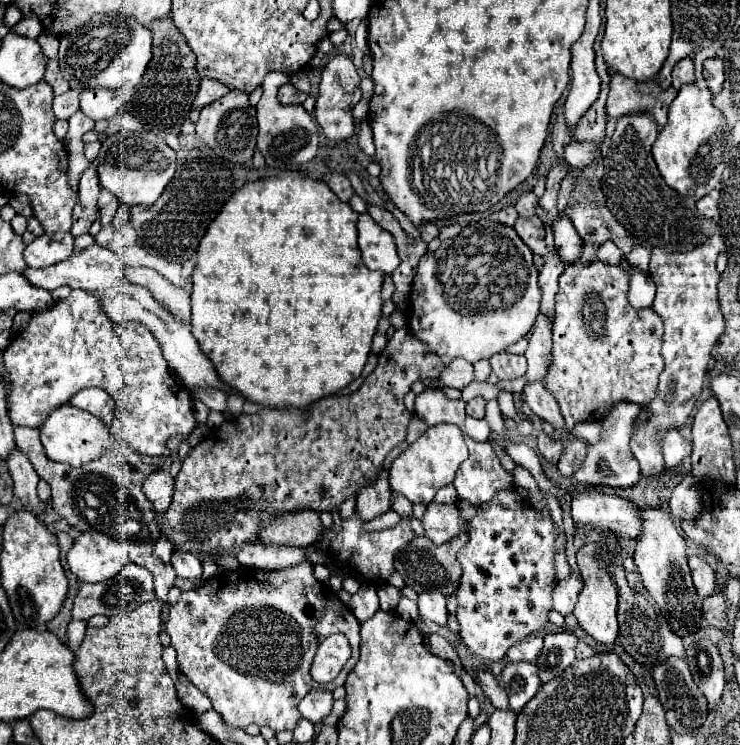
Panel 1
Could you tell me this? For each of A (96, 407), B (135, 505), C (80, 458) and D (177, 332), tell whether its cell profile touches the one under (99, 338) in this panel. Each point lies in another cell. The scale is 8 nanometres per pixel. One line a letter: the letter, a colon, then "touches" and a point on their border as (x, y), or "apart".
A: touches (103, 390)
B: touches (129, 445)
C: touches (51, 411)
D: touches (141, 324)

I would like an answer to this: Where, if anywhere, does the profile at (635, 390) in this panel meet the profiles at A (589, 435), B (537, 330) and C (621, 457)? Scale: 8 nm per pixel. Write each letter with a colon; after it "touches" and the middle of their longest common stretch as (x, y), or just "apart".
A: touches (585, 421)
B: touches (550, 350)
C: touches (622, 402)

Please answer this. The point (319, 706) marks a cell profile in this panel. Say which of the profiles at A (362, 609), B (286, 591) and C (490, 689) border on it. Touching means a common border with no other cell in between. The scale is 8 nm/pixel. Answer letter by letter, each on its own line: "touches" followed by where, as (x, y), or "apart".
A: apart
B: touches (304, 696)
C: apart

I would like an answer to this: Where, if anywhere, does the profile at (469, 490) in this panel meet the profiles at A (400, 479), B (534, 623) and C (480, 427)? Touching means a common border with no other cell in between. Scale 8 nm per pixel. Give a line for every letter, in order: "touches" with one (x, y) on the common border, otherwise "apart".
A: touches (465, 459)
B: touches (496, 493)
C: touches (473, 439)

